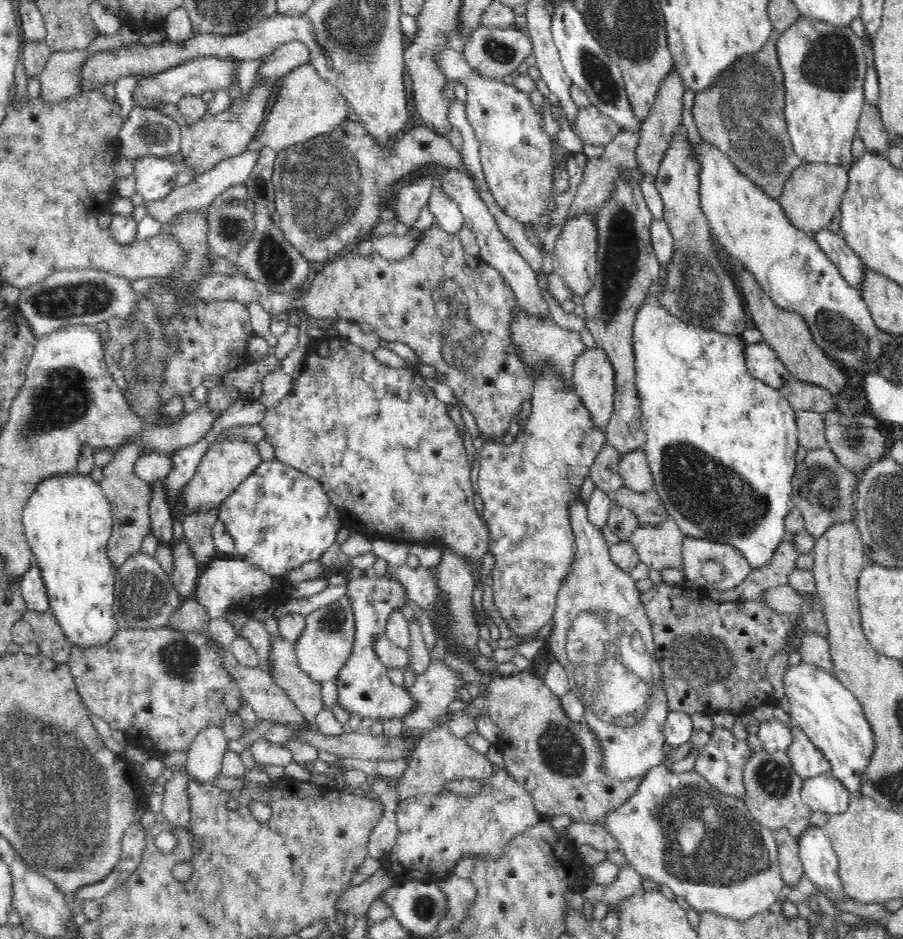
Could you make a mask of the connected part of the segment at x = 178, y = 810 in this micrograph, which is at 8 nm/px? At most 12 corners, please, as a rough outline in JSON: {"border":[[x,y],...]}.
{"border":[[175,771],[163,783],[160,814],[175,827],[189,821],[187,776]]}

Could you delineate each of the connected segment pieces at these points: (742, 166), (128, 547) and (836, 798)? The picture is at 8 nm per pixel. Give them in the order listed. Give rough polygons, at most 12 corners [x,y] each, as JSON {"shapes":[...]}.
{"shapes":[[[777,43],[690,110],[703,141],[776,200],[802,162]],[[125,446],[103,471],[108,556],[118,566],[150,530],[150,491]],[[832,772],[804,780],[813,811],[846,812],[853,797]]]}

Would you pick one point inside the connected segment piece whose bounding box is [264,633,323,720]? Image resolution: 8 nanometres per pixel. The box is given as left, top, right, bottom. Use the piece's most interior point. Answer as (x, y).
(282, 665)

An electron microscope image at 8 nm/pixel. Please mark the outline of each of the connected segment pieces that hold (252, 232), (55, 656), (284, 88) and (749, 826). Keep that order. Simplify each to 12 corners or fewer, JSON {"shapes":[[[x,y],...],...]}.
{"shapes":[[[245,184],[208,209],[205,243],[235,261],[258,232]],[[26,610],[39,652],[67,665],[70,648],[49,615]],[[314,63],[279,78],[256,133],[275,151],[348,116]],[[695,768],[607,816],[629,864],[700,913],[768,911],[773,831]]]}

